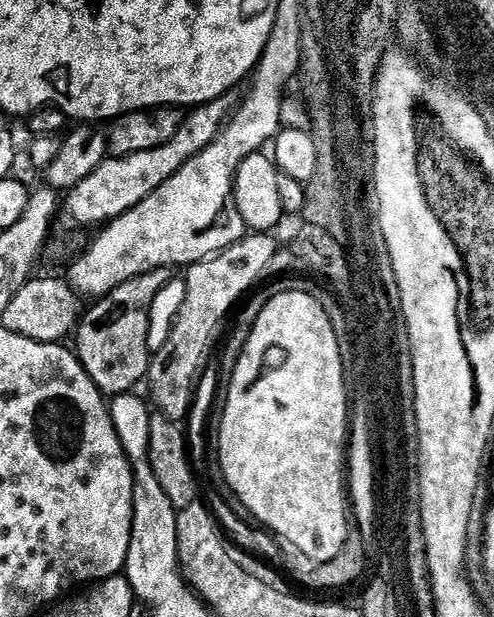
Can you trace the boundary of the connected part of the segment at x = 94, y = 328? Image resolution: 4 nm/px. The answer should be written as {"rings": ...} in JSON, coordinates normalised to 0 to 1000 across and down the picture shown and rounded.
{"rings":[[[300,441],[296,447],[281,447],[273,454],[263,454],[233,468],[223,480],[202,485],[200,493],[184,507],[166,514],[156,532],[156,543],[150,546],[150,569],[156,572],[160,585],[168,588],[168,598],[180,606],[180,613],[209,637],[211,643],[231,645],[257,637],[283,621],[296,618],[298,603],[306,598],[310,582],[310,562],[306,564],[306,498],[314,493],[314,478],[322,473],[322,465],[330,460],[332,442]]]}

